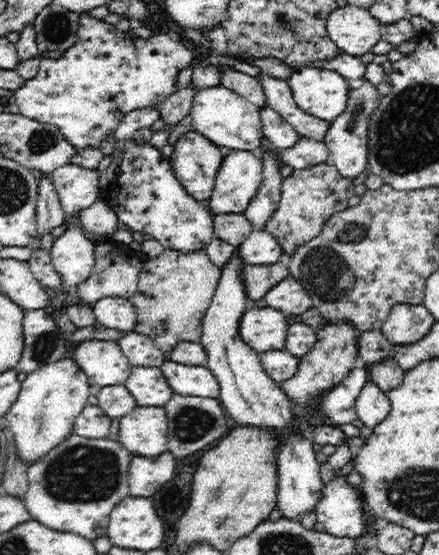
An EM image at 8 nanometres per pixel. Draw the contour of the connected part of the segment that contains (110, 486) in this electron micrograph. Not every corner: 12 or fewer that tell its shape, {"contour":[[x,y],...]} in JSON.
{"contour":[[72,434],[29,468],[25,507],[95,538],[132,453]]}

